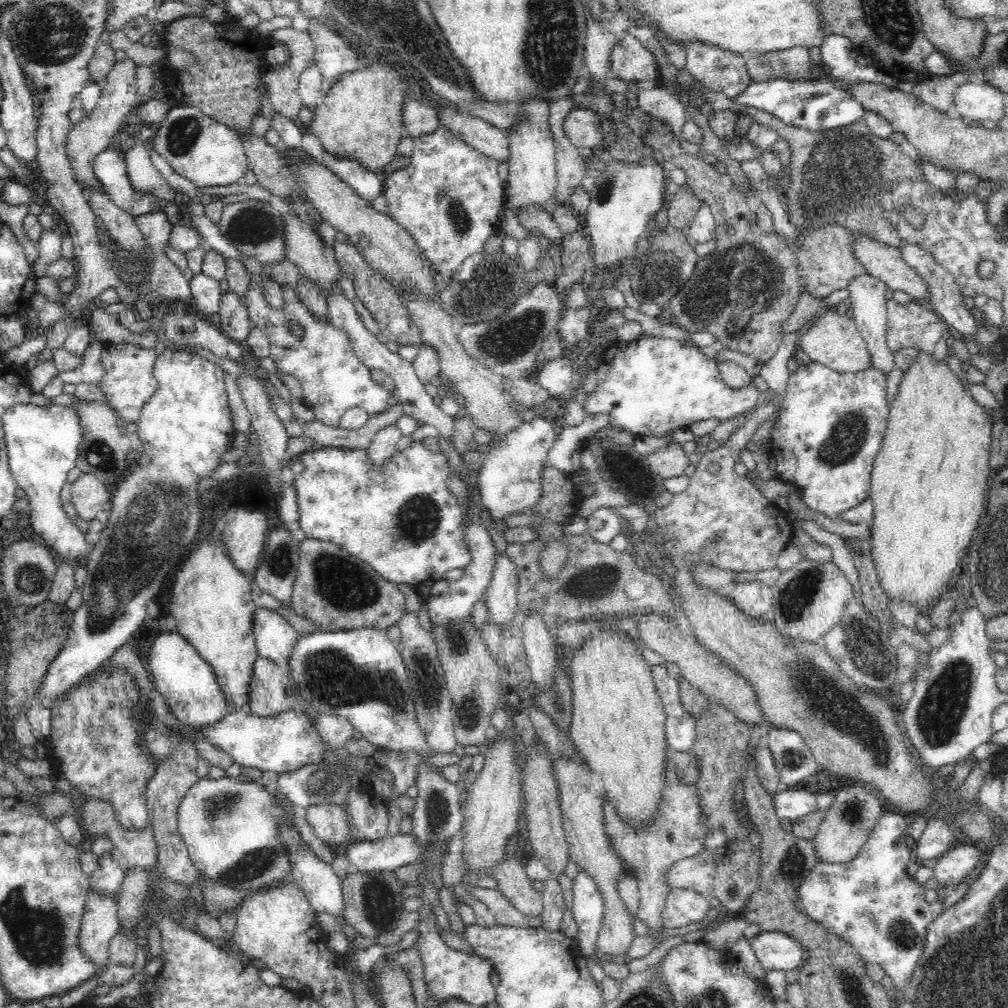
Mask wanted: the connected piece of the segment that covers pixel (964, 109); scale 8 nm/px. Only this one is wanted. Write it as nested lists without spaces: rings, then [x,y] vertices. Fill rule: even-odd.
[[[966,82],[956,88],[953,105],[963,118],[969,118],[977,124],[991,122],[996,126],[1005,121],[1004,108],[1007,96],[990,84],[973,84]]]

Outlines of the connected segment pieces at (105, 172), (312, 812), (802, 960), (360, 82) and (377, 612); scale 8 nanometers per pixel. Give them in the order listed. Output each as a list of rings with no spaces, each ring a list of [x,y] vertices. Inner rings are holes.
[[[109,147],[96,156],[93,163],[96,180],[102,183],[108,198],[133,217],[158,211],[162,198],[132,188],[120,153],[119,149]]]
[[[316,804],[306,808],[305,818],[313,828],[314,834],[333,848],[348,844],[348,824],[345,810],[338,804]]]
[[[760,931],[754,938],[748,939],[750,946],[753,948],[757,960],[761,964],[762,968],[767,972],[772,970],[789,971],[795,968],[800,968],[809,960],[813,959],[813,955],[808,952],[806,947],[803,947],[802,943],[796,938],[792,938],[791,935],[784,934],[783,932],[764,932]]]
[[[372,64],[364,70],[348,71],[340,76],[332,89],[325,95],[321,104],[314,110],[312,122],[306,126],[306,132],[320,139],[324,151],[336,157],[357,160],[372,172],[388,172],[389,162],[398,157],[397,146],[405,130],[402,123],[402,108],[406,98],[408,84],[390,64]]]
[[[305,538],[293,582],[291,608],[311,620],[318,631],[352,631],[369,627],[386,632],[404,616],[404,594],[366,562],[328,542]]]

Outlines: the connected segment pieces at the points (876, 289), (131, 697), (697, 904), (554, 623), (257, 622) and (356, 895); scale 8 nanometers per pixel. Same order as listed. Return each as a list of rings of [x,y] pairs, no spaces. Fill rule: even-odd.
[[[860,274],[852,278],[848,285],[850,299],[844,308],[853,317],[863,338],[867,341],[871,353],[871,366],[881,370],[883,374],[890,374],[895,366],[894,353],[888,348],[886,340],[887,299],[885,295],[888,286],[879,278],[868,274]]]
[[[112,670],[110,674],[102,674],[92,684],[82,682],[73,686],[51,710],[51,739],[42,744],[41,752],[49,754],[54,769],[62,770],[68,782],[88,796],[96,796],[97,800],[108,800],[108,804],[116,811],[117,824],[131,831],[144,830],[148,826],[149,814],[147,807],[146,788],[150,779],[159,769],[160,760],[150,749],[144,739],[146,722],[132,716],[134,702],[142,698],[148,704],[148,698],[140,692],[134,678],[126,676],[122,670]]]
[[[673,887],[665,896],[665,906],[661,912],[661,922],[666,928],[682,928],[691,922],[700,922],[710,910],[710,897],[692,890],[691,887]]]
[[[567,535],[569,542],[569,560],[566,567],[558,574],[558,578],[548,580],[540,570],[540,552],[544,548],[542,541],[534,540],[522,546],[510,544],[506,548],[506,555],[511,556],[517,566],[519,575],[516,612],[523,617],[536,611],[542,616],[550,633],[555,632],[565,623],[571,621],[587,621],[593,617],[609,616],[610,618],[627,617],[630,612],[646,608],[660,615],[672,617],[674,622],[680,620],[682,611],[678,602],[672,599],[670,591],[662,585],[662,581],[653,570],[646,567],[635,550],[616,552],[608,543],[597,542],[592,535]]]
[[[256,608],[254,610],[253,632],[258,656],[278,663],[283,670],[288,671],[287,675],[292,679],[288,668],[288,656],[293,643],[298,639],[299,633],[290,625],[290,622],[284,620],[282,616],[277,614],[276,610]]]
[[[395,871],[387,873],[356,873],[348,872],[341,880],[343,886],[344,916],[347,924],[356,928],[366,938],[378,937],[396,928],[403,903],[406,899],[406,886],[396,877]]]

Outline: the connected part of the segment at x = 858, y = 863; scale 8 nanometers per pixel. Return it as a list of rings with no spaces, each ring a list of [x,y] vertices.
[[[884,811],[884,814],[880,816],[879,821],[875,824],[870,836],[868,836],[867,841],[862,845],[860,852],[858,852],[854,860],[844,862],[844,864],[830,864],[829,862],[817,861],[816,866],[812,866],[812,870],[809,871],[808,878],[802,879],[800,886],[798,886],[796,890],[796,906],[800,909],[800,912],[804,913],[804,916],[808,917],[809,920],[820,922],[829,933],[835,934],[837,937],[840,937],[841,940],[852,945],[855,953],[864,964],[880,964],[880,967],[886,971],[886,975],[892,979],[896,991],[905,990],[908,984],[910,984],[912,974],[914,974],[916,966],[918,966],[921,954],[923,953],[923,948],[925,947],[928,924],[941,912],[940,904],[930,904],[924,899],[927,890],[924,888],[924,885],[917,883],[906,871],[908,864],[910,864],[910,860],[914,859],[912,844],[908,837],[909,832],[906,828],[908,828],[906,816],[903,816],[900,813],[895,814]]]

